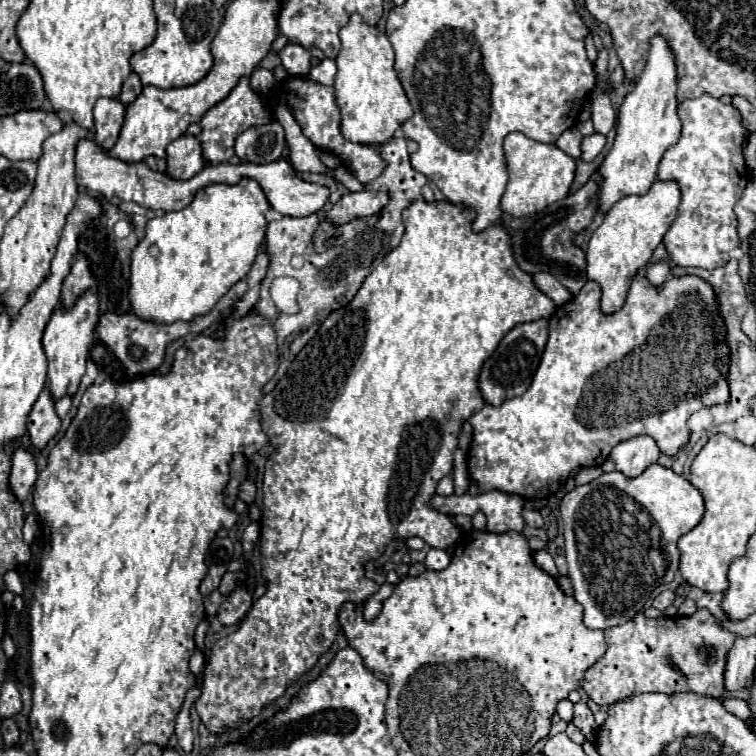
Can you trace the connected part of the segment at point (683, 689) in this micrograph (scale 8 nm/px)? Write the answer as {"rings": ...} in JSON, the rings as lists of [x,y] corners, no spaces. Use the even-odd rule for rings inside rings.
{"rings":[[[696,609],[694,615],[688,617],[656,617],[648,619],[644,613],[638,613],[626,625],[616,625],[604,631],[606,637],[606,653],[584,673],[582,689],[588,697],[600,707],[614,705],[632,695],[640,693],[696,693],[704,697],[718,699],[724,693],[724,667],[726,653],[732,649],[738,635],[722,629],[720,621],[708,609]]]}

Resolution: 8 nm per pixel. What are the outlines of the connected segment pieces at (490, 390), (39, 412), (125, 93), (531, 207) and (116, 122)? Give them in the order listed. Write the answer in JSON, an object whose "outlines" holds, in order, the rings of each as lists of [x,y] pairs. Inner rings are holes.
{"outlines":[[[[538,319],[538,321],[528,321],[516,325],[498,345],[496,353],[486,361],[480,373],[480,391],[484,395],[484,401],[490,405],[502,405],[502,401],[510,397],[522,395],[534,377],[534,371],[540,363],[540,357],[544,353],[548,341],[548,321]]],[[[44,389],[34,403],[30,417],[28,417],[28,435],[34,449],[44,449],[48,441],[58,433],[60,419],[54,411],[54,401],[50,397],[50,391]]],[[[130,73],[130,77],[124,81],[124,85],[122,85],[122,93],[120,93],[120,101],[124,103],[124,105],[130,105],[138,95],[142,93],[142,81],[140,81],[140,77],[136,75],[136,73]]],[[[508,133],[504,139],[506,167],[508,167],[508,185],[502,195],[500,207],[504,213],[514,217],[526,217],[530,213],[538,213],[548,205],[564,199],[574,181],[576,161],[566,155],[556,145],[546,145],[526,137],[524,133]]],[[[98,99],[94,107],[96,143],[108,153],[116,141],[124,123],[124,105],[118,99]]]]}

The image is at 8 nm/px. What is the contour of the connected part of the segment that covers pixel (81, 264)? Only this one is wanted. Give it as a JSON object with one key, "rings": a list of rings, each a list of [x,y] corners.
{"rings":[[[76,255],[74,261],[72,261],[72,267],[70,267],[70,273],[66,275],[64,283],[62,283],[62,293],[60,293],[60,303],[58,303],[58,309],[66,311],[66,309],[72,309],[72,305],[76,303],[76,299],[92,289],[96,283],[94,283],[94,277],[88,269],[88,261],[86,257],[82,255]]]}

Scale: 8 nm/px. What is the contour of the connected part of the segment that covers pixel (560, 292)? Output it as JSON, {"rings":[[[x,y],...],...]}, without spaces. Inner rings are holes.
{"rings":[[[536,273],[536,275],[534,275],[534,283],[536,283],[536,287],[538,287],[544,295],[548,295],[556,305],[564,305],[566,301],[572,299],[572,293],[570,293],[560,281],[556,281],[550,273]]]}

